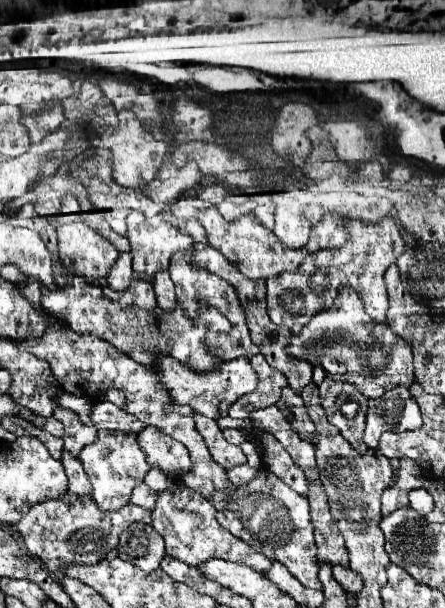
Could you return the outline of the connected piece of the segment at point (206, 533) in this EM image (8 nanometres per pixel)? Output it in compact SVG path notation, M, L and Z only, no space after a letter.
M172 482L168 490L158 492L156 508L152 512L152 528L164 538L166 554L190 566L200 566L202 562L208 562L210 558L246 564L254 568L256 572L268 572L272 566L270 558L256 552L252 546L242 542L234 534L226 532L226 528L222 528L216 520L214 506L210 506L208 500L204 500L196 490L186 488L182 482Z

